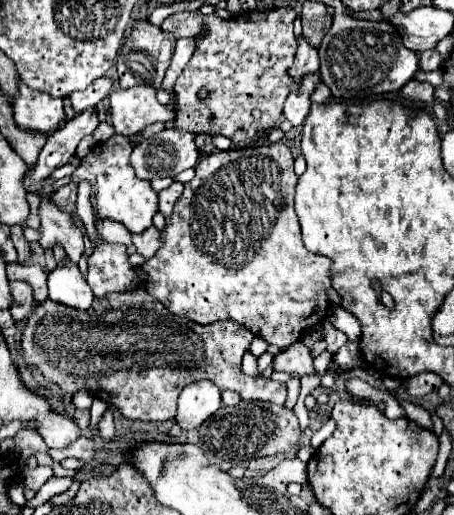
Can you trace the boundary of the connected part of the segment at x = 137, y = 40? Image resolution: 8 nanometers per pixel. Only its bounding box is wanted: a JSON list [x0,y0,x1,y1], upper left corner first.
[116,22,176,104]

